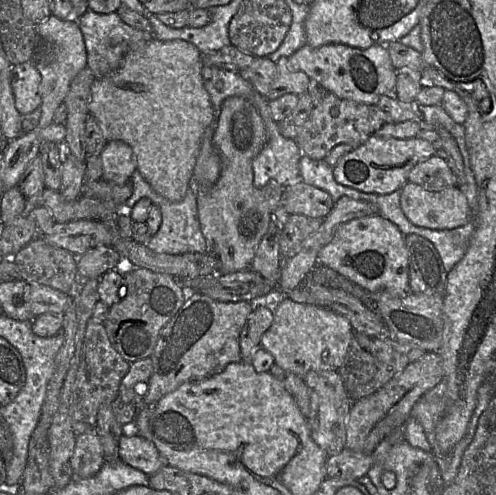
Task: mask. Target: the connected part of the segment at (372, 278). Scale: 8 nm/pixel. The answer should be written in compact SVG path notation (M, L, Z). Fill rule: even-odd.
M380 214L362 216L341 224L332 240L320 250L318 264L335 270L371 292L387 291L393 296L405 296L411 292L405 235Z

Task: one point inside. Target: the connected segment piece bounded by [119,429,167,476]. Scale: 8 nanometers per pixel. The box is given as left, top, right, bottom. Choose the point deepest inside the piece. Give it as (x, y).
(136, 451)

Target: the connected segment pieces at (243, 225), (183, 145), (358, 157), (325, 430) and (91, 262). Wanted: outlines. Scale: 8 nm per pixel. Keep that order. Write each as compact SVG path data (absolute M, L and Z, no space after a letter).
M242 96L226 98L221 107L213 144L221 158L217 182L196 197L198 219L206 240L206 253L218 263L218 274L249 269L266 234L271 214L282 203L285 187L271 180L263 188L254 185L252 162L267 142L263 119L254 103Z
M153 37L143 47L129 51L119 67L91 85L89 113L99 123L107 141L128 144L136 157L137 170L151 188L170 202L180 202L191 187L191 176L202 137L215 118L201 69L201 52L185 40L159 40Z
M375 134L341 157L333 166L333 176L339 184L362 192L388 194L402 189L403 185L409 181L408 175L411 169L433 156L435 151L430 141L418 136L394 138Z
M338 370L309 371L303 377L309 389L309 413L307 422L312 439L329 456L338 454L346 443L346 421L351 401Z
M107 246L91 248L83 255L76 257L80 280L100 278L104 273L115 269L120 260L120 254Z

